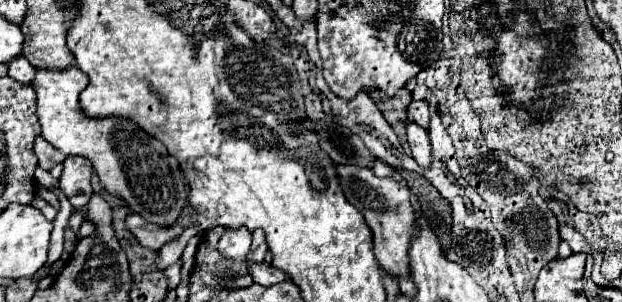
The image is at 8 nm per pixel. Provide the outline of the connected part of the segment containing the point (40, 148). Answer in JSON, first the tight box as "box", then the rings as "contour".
{"box":[35,137,67,169],"contour":[[[43,137],[35,139],[35,153],[39,157],[39,167],[41,169],[53,169],[53,165],[63,163],[67,159],[67,155],[63,155],[59,149],[55,149],[51,143],[47,143]]]}

